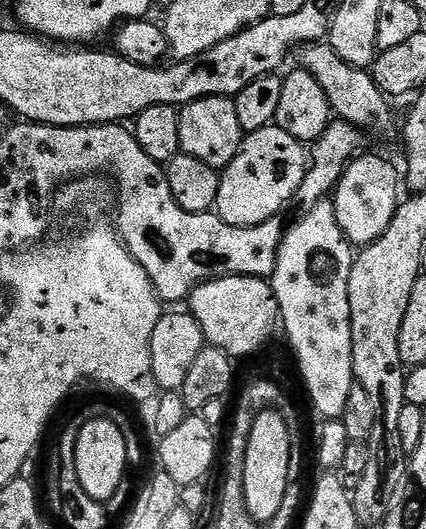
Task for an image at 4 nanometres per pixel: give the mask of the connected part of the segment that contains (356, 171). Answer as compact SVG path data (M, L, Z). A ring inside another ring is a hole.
M368 154L357 155L349 162L336 187L332 201L335 204L336 223L352 245L363 248L385 234L400 203L398 196L399 169L388 160Z

